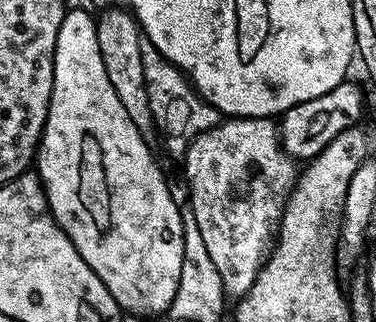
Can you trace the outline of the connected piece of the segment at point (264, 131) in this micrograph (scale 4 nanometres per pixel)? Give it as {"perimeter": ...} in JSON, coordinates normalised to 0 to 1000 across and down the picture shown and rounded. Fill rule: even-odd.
{"perimeter":[[[598,366],[569,401],[516,425],[484,484],[489,543],[500,553],[500,593],[511,602],[511,680],[532,727],[529,764],[559,786],[559,811],[590,860],[598,919],[636,922],[676,885],[681,851],[697,835],[729,764],[745,680],[766,609],[793,553],[793,506],[745,441],[739,394],[723,370]]]}

